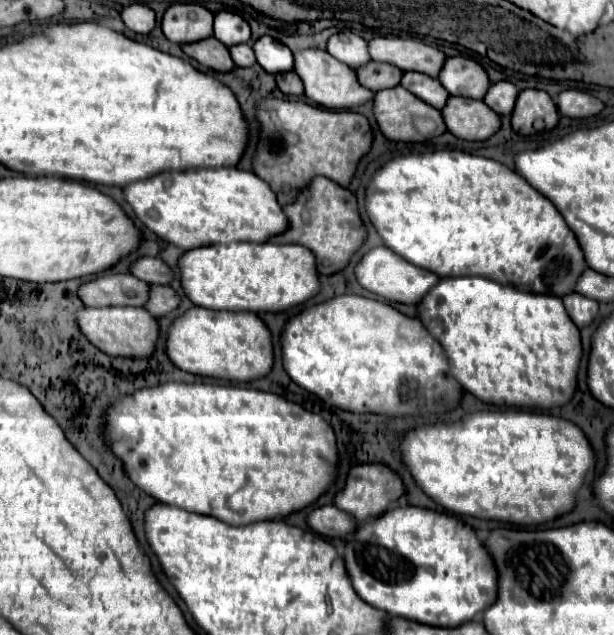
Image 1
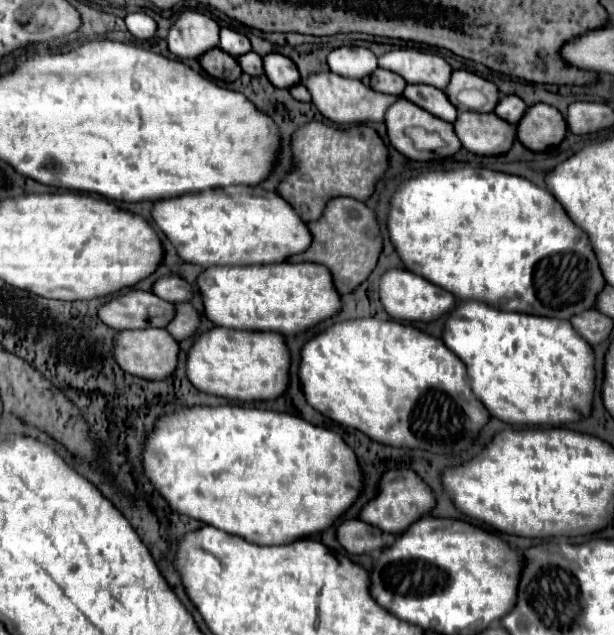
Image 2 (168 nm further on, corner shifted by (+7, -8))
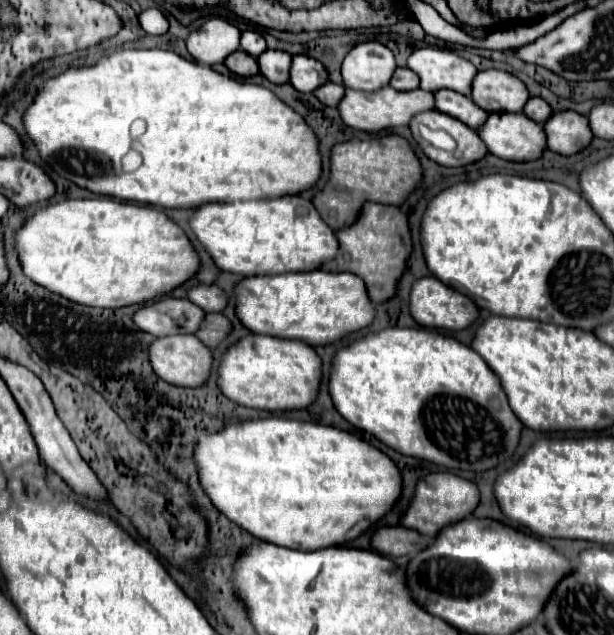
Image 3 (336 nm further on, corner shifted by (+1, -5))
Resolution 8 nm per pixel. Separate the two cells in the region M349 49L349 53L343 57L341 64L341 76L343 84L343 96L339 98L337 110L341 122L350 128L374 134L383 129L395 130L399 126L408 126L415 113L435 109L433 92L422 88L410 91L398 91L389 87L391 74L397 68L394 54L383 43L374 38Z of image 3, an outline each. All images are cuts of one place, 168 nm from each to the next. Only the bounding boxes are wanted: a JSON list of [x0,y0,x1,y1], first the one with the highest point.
[[341,38,397,91],[337,86,435,134]]

